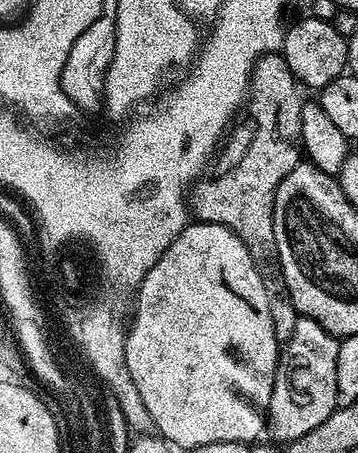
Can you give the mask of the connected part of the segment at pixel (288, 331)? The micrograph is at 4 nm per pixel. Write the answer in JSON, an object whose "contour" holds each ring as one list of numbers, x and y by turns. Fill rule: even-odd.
{"contour":[[271,52,260,56,254,62,253,70,249,73,249,91,247,93,247,109,249,108,249,128,238,123,232,129,233,145,229,148,229,164,233,168,217,168,206,171,197,177,191,188,191,195,187,203,190,213,202,224,218,224,227,226,242,240,263,278,263,286,267,290,267,306,271,309,271,326,275,330,275,338,279,342,287,341,291,334,295,334,295,322,298,310,295,302,291,302,291,294,287,290,287,282,281,273,281,263,277,257,275,234,273,233,273,207,275,194,279,190,279,182,295,170,297,164,302,163,303,149,301,147,301,105,303,96,300,96,299,85,291,74,284,55]]}

